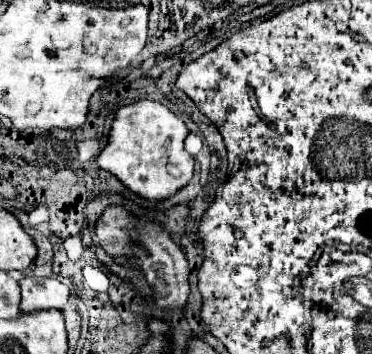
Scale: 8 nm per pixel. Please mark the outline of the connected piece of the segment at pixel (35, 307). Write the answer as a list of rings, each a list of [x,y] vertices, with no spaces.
[[[24,277],[20,281],[22,287],[22,301],[20,311],[32,313],[42,309],[64,309],[70,297],[68,285],[60,283],[58,279],[38,279],[38,277]]]

